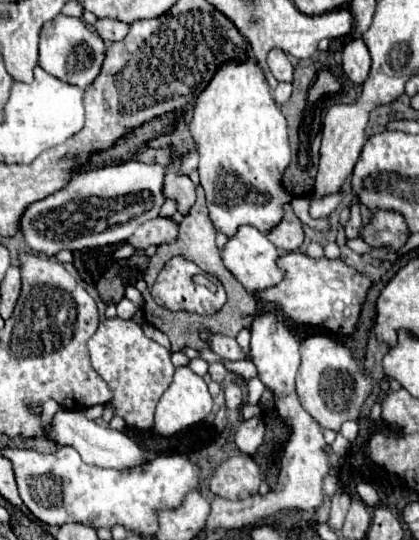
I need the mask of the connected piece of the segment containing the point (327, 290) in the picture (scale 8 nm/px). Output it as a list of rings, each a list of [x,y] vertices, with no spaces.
[[[300,251],[284,253],[278,259],[278,265],[286,271],[282,283],[278,283],[268,291],[262,291],[258,295],[260,299],[280,303],[284,315],[296,323],[318,325],[340,335],[350,335],[354,331],[362,303],[372,285],[372,281],[366,275],[346,265],[342,259],[334,259],[334,261],[326,257],[312,259]]]

